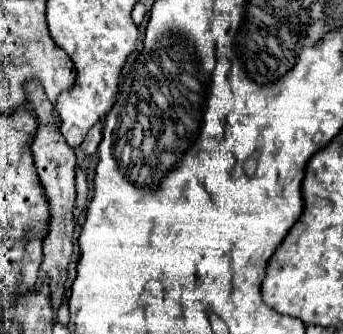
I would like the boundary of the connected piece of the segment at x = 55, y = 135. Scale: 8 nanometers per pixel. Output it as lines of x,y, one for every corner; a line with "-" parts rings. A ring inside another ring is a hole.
31,80
31,84
27,84
27,100
31,100
33,112
39,120
39,128
37,128
37,136
33,142
33,158
35,158
35,166
39,172
39,178
43,182
43,186
47,188
47,198
51,204
51,222
49,222
49,236
45,238
43,244
43,264
39,268
39,284
43,284
47,280
49,284
49,292
51,292
51,304
53,310
57,312
57,308
63,302
63,286
67,280
67,266
71,262
71,254
73,254
73,230
75,230
75,216
73,216
73,206
75,206
75,150
63,140
61,132
57,130
55,118
53,118
53,104
47,100
47,96
43,96
43,90

